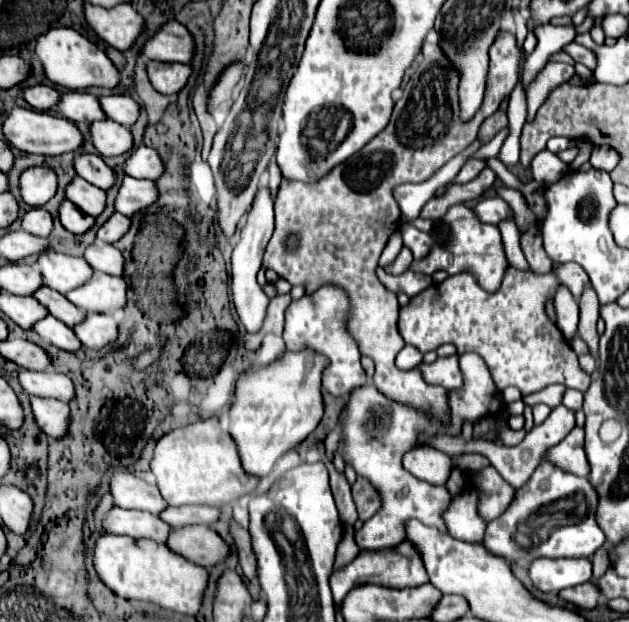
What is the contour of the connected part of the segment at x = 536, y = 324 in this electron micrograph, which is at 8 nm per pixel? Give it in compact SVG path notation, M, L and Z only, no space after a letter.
M561 263L557 275L535 275L509 267L499 291L487 293L469 273L449 275L401 307L399 333L405 343L417 347L421 353L433 351L443 343L453 343L457 353L477 353L487 363L499 389L513 385L523 395L529 395L547 385L563 384L585 392L591 377L579 367L575 351L545 313L545 299L555 295L557 283L567 285L579 297L585 285L589 285L589 277L577 263Z

